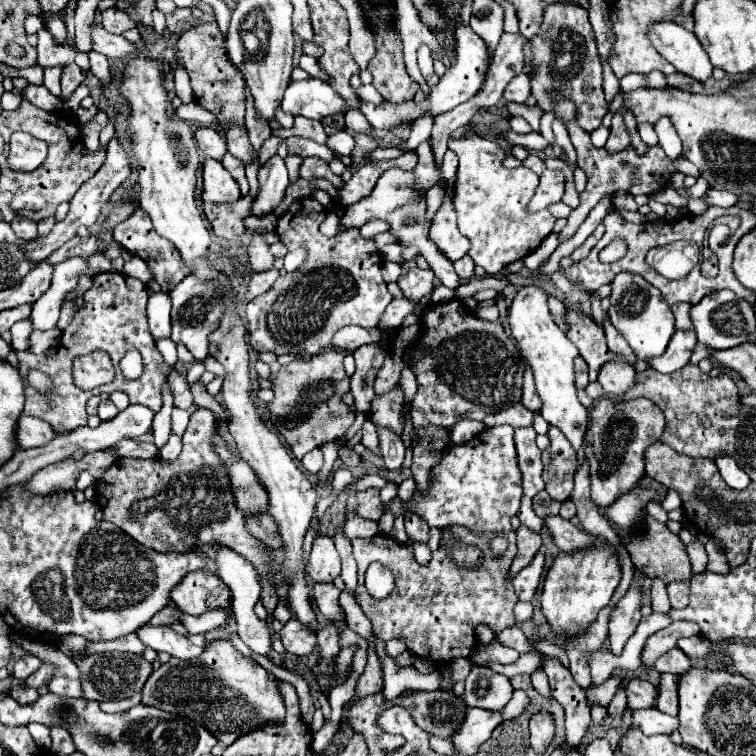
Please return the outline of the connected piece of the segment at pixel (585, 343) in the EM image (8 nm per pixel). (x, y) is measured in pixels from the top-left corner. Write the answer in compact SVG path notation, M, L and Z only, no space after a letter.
M567 309L565 321L569 325L569 331L567 331L569 341L579 349L581 357L589 365L589 381L597 381L599 367L603 367L603 363L621 361L617 355L613 355L607 349L603 327L597 325L587 313L579 309Z

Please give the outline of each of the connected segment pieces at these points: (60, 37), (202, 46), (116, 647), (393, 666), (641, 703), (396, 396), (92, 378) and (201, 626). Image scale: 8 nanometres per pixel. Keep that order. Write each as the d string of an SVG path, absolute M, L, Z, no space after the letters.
M49 19L45 23L45 29L51 33L51 37L55 39L57 45L63 45L63 41L65 41L65 25L63 25L61 19Z
M215 21L191 27L177 41L177 61L185 67L185 71L191 77L195 101L201 107L205 107L207 111L215 113L221 123L225 123L225 121L233 123L233 127L227 129L227 137L225 137L227 149L231 155L239 157L247 165L253 159L253 151L251 151L253 147L249 143L247 129L243 125L245 123L245 91L243 91L245 81L243 81L241 71L233 63L227 61L223 45L225 45L225 41L223 41L223 35Z
M131 633L123 639L115 639L115 641L101 641L101 643L89 641L87 643L87 653L75 655L75 659L77 657L87 657L87 655L93 655L93 653L107 653L107 651L127 651L127 653L133 653L133 655L143 655L145 645L139 641L139 637L135 633Z
M375 637L375 645L377 645L377 653L381 655L381 663L385 671L385 677L383 677L385 679L385 687L383 687L385 701L395 699L403 689L421 689L421 691L441 689L441 673L437 669L429 675L423 675L415 667L399 667L395 659L387 657L385 643L381 639Z
M629 679L625 691L627 691L627 705L631 709L655 707L659 697L659 689L649 681L641 681L641 679Z
M395 385L389 393L373 397L367 417L375 427L391 429L393 433L401 435L403 433L403 403L405 403L403 389Z
M93 351L85 357L75 359L73 377L75 377L75 385L79 385L85 391L91 391L99 385L111 383L115 371L107 353L103 355L103 351Z
M215 609L215 611L207 611L205 615L201 617L193 617L193 615L185 615L185 613L177 613L179 617L179 623L185 625L185 629L191 633L191 635L197 635L197 633L207 633L219 625L223 625L223 621L227 621L227 615L223 609Z

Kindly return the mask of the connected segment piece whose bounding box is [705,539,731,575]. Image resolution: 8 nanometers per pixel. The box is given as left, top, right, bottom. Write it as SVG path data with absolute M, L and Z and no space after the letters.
M707 541L705 543L705 547L707 547L707 555L709 555L709 565L707 565L707 571L711 571L711 573L721 573L721 575L725 575L731 567L727 565L727 557L725 557L725 553L715 545L715 541Z

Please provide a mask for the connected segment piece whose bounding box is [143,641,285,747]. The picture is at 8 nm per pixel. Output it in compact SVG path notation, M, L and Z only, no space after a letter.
M229 641L213 643L197 659L171 659L167 665L161 665L143 687L143 703L189 717L213 731L223 747L229 747L239 735L247 735L247 731L255 731L267 723L283 723L285 719L285 703L277 677L251 657L243 657Z

